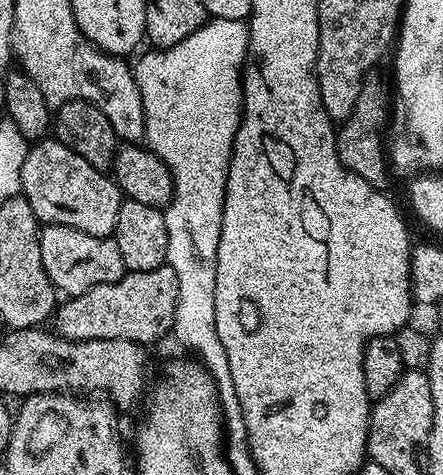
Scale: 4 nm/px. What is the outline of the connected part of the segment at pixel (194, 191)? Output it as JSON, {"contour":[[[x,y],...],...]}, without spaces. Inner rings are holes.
{"contour":[[[213,18],[207,19],[205,24],[200,25],[196,31],[192,34],[188,34],[188,38],[184,38],[180,42],[176,42],[171,48],[164,48],[161,50],[149,50],[150,52],[146,52],[142,57],[139,58],[138,64],[135,63],[133,65],[134,69],[134,77],[136,78],[136,86],[140,86],[140,98],[144,102],[144,126],[146,127],[146,134],[144,137],[145,143],[148,145],[150,151],[154,152],[163,162],[170,168],[171,178],[174,180],[174,195],[171,197],[170,202],[166,205],[164,209],[164,215],[166,217],[166,225],[168,226],[168,254],[166,255],[166,263],[169,264],[172,270],[176,270],[176,282],[178,283],[178,301],[176,302],[176,318],[174,319],[174,327],[172,329],[173,339],[178,339],[180,343],[183,344],[184,347],[187,348],[187,353],[193,354],[198,363],[202,365],[203,368],[208,370],[208,374],[214,380],[214,385],[216,386],[216,390],[218,391],[218,399],[220,401],[220,407],[222,410],[222,414],[224,417],[224,428],[228,433],[228,444],[230,444],[234,448],[242,448],[245,449],[248,444],[248,437],[246,434],[246,423],[244,422],[244,410],[240,406],[240,397],[236,394],[236,386],[232,382],[232,369],[228,366],[228,354],[224,350],[224,342],[220,342],[220,334],[216,334],[216,298],[214,295],[216,294],[216,254],[218,253],[218,247],[220,246],[220,226],[222,225],[222,215],[224,214],[224,198],[226,197],[226,183],[228,182],[228,170],[230,169],[230,159],[232,158],[232,154],[234,153],[234,139],[236,138],[236,130],[240,126],[240,122],[242,121],[242,81],[244,79],[244,65],[246,62],[246,51],[248,50],[248,38],[250,37],[250,29],[247,27],[243,21],[240,20],[216,20]]]}

